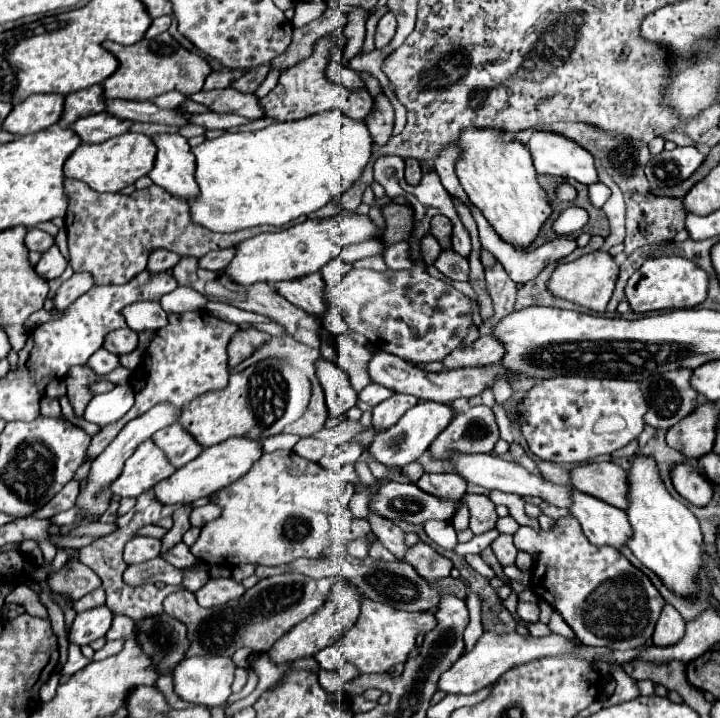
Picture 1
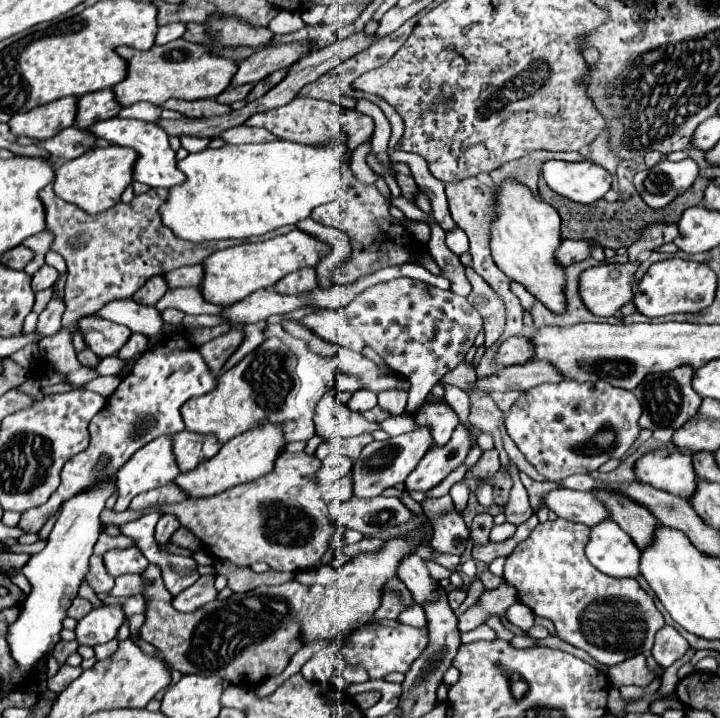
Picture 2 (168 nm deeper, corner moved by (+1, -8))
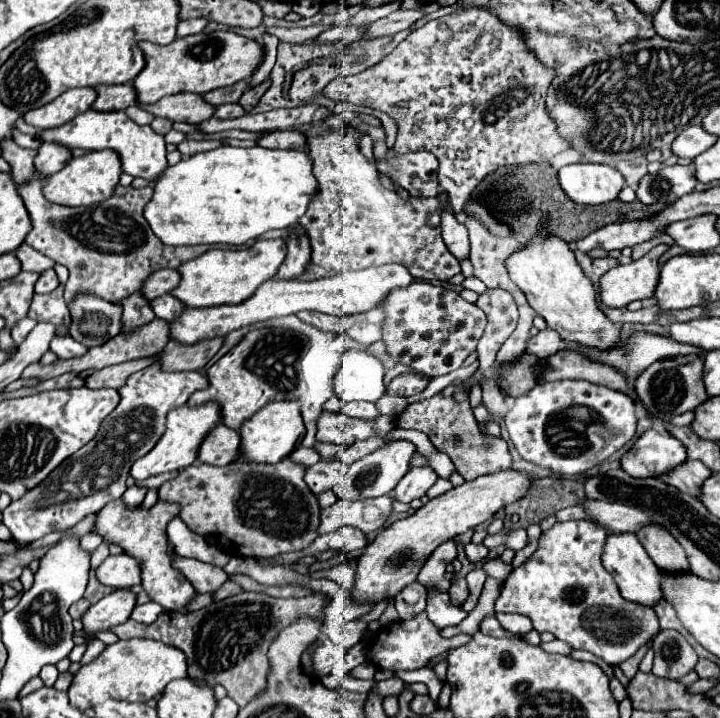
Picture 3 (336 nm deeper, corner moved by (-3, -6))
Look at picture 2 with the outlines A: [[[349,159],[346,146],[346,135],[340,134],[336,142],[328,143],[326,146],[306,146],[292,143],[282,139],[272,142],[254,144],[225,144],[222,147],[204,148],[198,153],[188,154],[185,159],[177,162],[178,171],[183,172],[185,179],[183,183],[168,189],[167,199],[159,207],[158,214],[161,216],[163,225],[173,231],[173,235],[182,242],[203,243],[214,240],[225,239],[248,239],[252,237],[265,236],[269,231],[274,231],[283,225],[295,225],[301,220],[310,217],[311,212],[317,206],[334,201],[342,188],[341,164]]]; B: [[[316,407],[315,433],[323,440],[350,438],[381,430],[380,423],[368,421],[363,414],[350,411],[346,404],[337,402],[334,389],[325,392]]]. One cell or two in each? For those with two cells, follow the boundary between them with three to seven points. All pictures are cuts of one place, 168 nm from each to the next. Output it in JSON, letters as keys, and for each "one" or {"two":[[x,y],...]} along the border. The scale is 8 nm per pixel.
{"A":"one","B":"one"}

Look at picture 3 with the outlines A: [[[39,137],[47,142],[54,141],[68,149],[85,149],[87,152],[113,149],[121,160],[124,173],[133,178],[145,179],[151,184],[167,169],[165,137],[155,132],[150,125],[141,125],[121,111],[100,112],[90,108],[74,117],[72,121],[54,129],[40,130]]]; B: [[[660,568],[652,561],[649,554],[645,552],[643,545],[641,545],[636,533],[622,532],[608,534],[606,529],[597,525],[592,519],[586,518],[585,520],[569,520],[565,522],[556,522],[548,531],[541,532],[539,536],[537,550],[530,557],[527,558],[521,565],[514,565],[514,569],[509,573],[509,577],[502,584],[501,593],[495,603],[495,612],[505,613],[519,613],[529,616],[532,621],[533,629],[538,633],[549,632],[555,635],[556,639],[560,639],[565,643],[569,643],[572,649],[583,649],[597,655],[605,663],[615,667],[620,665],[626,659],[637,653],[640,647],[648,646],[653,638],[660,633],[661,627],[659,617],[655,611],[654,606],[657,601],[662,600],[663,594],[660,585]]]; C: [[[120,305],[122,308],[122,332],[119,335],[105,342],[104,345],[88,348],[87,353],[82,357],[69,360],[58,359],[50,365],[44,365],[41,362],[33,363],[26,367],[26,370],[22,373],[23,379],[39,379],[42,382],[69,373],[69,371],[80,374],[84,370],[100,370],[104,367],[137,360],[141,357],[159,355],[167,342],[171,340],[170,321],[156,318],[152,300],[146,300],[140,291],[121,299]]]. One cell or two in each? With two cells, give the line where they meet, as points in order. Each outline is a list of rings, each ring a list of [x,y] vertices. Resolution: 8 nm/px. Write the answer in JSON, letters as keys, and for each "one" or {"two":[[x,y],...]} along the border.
{"A":"one","B":{"two":[[607,533],[600,554],[602,566],[614,580],[618,591],[626,599],[653,608]]},"C":{"two":[[156,318],[130,331],[122,332]]}}

